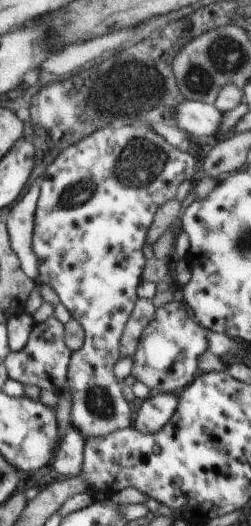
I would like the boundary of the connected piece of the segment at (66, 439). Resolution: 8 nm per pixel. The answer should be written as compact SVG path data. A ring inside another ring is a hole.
M68 430L58 444L57 453L51 462L50 469L56 474L74 477L84 468L84 439L76 430Z

